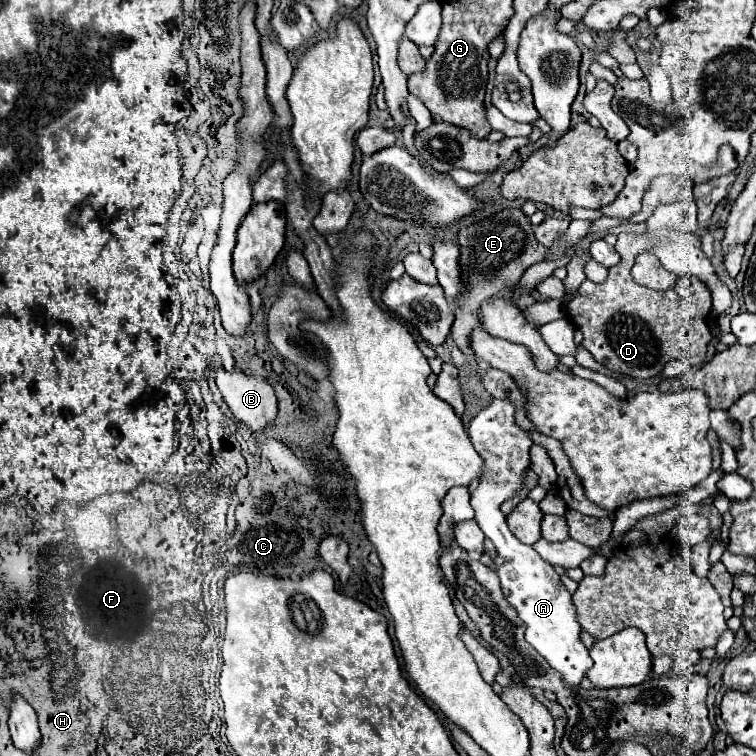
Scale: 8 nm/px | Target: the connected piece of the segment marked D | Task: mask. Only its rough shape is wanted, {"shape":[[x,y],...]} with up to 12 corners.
{"shape":[[618,233],[620,263],[568,303],[582,345],[614,373],[704,365],[712,297],[680,276],[634,283],[648,233]]}

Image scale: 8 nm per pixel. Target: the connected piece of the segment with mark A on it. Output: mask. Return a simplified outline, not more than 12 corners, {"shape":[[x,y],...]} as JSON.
{"shape":[[494,399],[468,427],[474,521],[526,641],[578,687],[592,665],[572,595],[506,525],[532,439]]}

